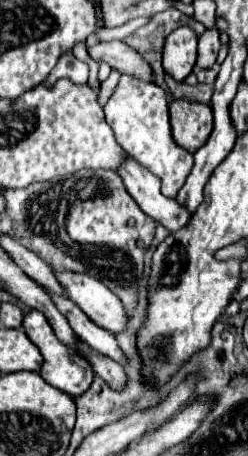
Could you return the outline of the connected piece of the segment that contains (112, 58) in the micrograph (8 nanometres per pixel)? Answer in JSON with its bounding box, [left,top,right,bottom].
[90,41,154,81]

